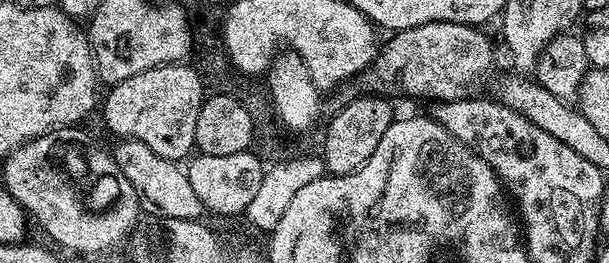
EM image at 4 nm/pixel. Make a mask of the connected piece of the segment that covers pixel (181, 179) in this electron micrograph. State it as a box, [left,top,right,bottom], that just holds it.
[112,139,204,220]

